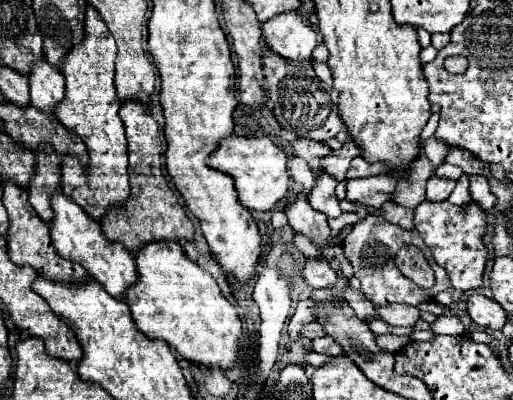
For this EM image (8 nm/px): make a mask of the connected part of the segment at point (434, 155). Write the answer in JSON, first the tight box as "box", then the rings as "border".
{"box":[423,137,447,167],"border":[[[429,137],[423,145],[423,153],[427,155],[427,159],[433,163],[433,167],[443,163],[443,153],[447,153],[447,145],[437,141],[435,137]]]}

